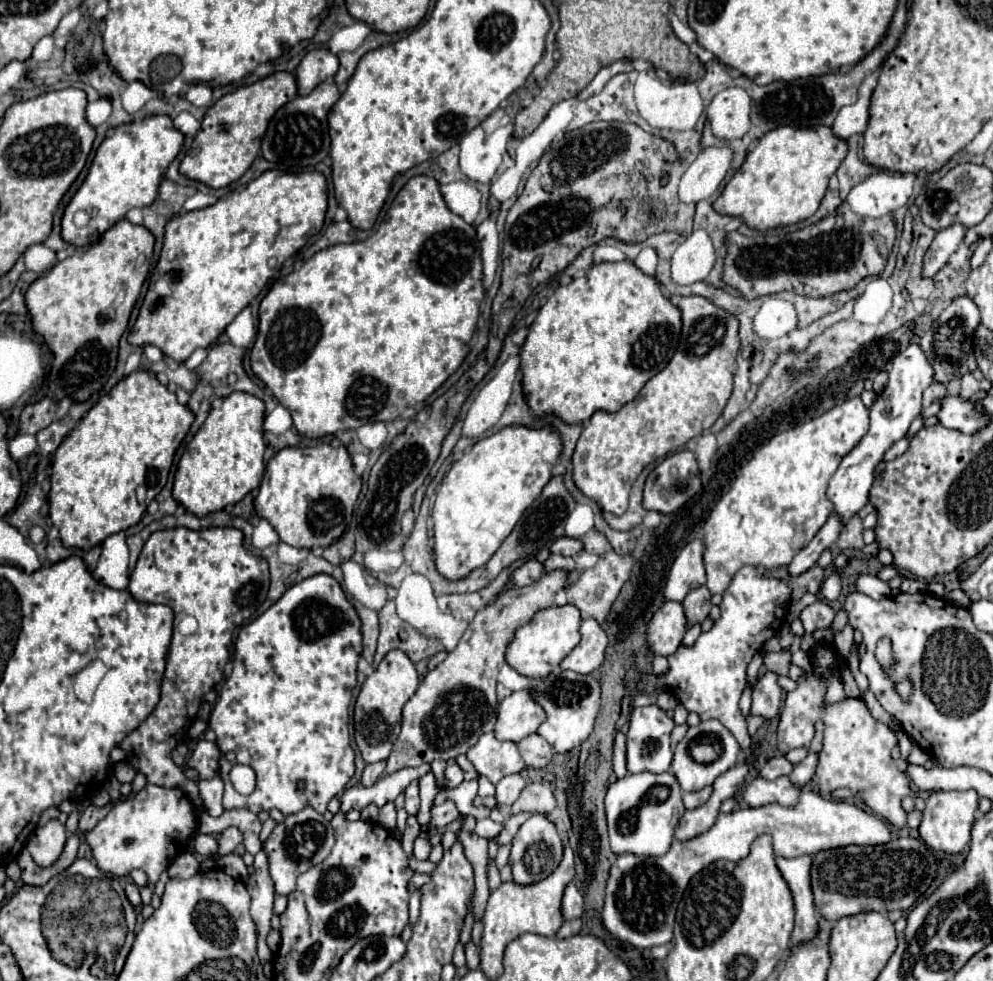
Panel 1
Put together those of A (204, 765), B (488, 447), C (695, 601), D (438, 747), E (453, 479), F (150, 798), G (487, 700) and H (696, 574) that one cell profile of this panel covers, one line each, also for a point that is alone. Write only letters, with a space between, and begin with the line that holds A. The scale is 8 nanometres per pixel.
A
B E
C
D G
F
H

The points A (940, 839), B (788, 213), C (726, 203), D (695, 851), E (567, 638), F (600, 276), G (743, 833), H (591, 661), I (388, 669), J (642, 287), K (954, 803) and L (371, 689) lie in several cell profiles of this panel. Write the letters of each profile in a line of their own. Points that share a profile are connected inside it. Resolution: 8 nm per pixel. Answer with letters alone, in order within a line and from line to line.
A K
B C
D G
E
F J
H
I L

